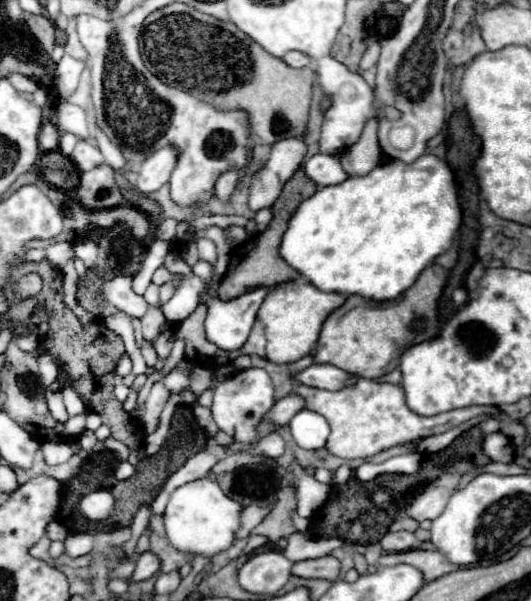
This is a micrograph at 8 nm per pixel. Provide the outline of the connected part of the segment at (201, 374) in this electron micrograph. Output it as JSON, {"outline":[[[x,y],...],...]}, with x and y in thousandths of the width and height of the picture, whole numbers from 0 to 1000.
{"outline":[[[367,607],[363,617],[360,617],[360,637],[348,644],[352,651],[363,651],[367,661],[375,661],[386,647],[394,647],[397,641],[397,614],[390,611],[379,611],[379,607]]]}

